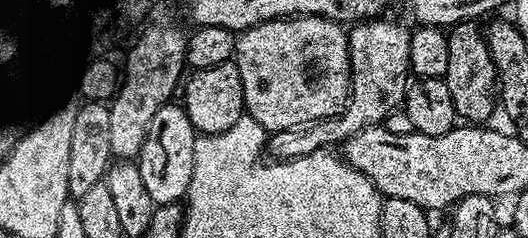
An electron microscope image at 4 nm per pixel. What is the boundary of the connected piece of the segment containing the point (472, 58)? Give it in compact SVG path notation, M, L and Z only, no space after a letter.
M475 20L461 21L459 25L451 26L447 34L450 60L446 63L446 75L442 80L450 87L450 99L454 99L454 111L461 122L483 126L492 117L492 112L498 109L498 78L496 64L490 55L488 39L483 28L479 29Z

